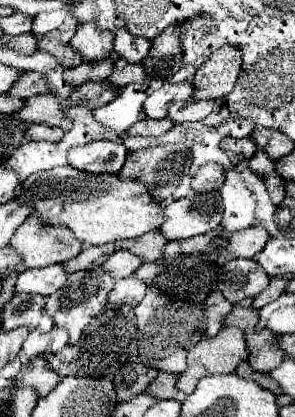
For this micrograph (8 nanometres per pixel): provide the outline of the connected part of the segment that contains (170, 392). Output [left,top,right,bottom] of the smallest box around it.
[150,373,178,399]

